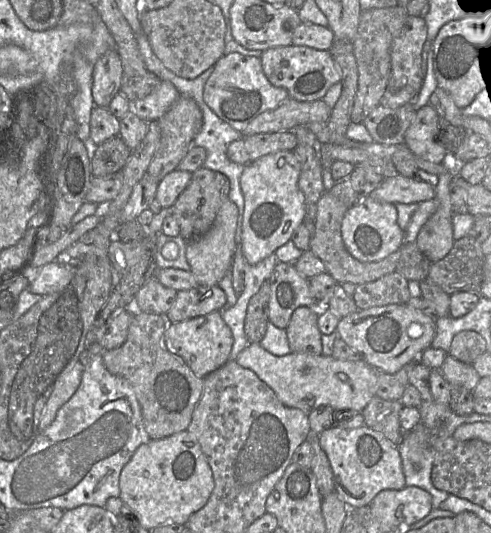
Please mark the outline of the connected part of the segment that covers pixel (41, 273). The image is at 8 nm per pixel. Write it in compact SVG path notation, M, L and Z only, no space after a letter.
M52 262L43 265L39 270L37 275L33 279L29 280L28 290L37 295L48 295L64 290L70 283L74 275L74 267L71 265L65 265L60 262Z

